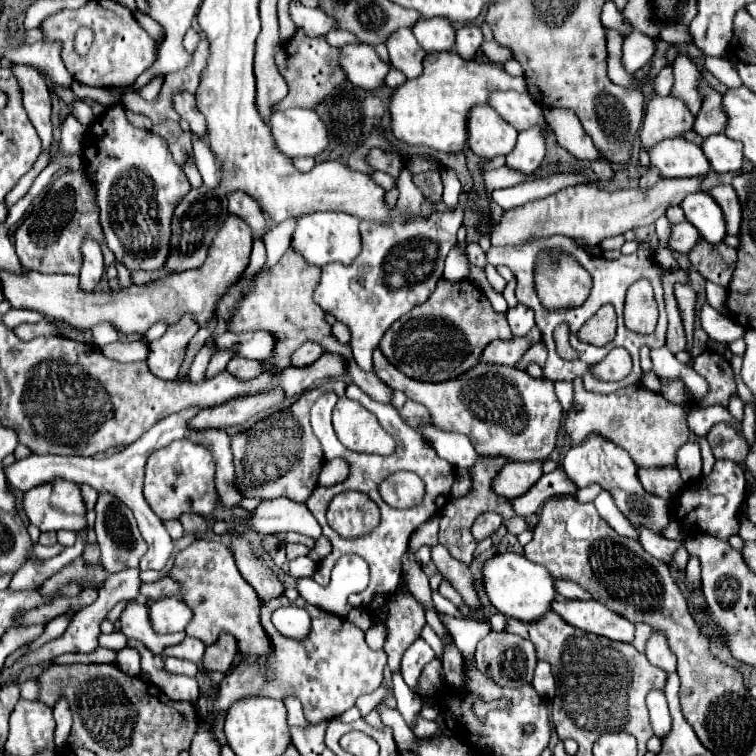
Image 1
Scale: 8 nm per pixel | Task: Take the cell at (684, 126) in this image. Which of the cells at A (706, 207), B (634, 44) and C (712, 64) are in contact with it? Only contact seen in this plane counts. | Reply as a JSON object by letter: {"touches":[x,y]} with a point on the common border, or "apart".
{"A":"apart","B":"apart","C":"apart"}

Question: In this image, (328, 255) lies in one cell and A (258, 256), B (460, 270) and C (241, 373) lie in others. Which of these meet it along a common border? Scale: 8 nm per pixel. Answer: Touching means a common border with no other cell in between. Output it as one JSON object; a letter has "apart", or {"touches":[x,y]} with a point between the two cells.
{"A":"apart","B":"apart","C":"apart"}

